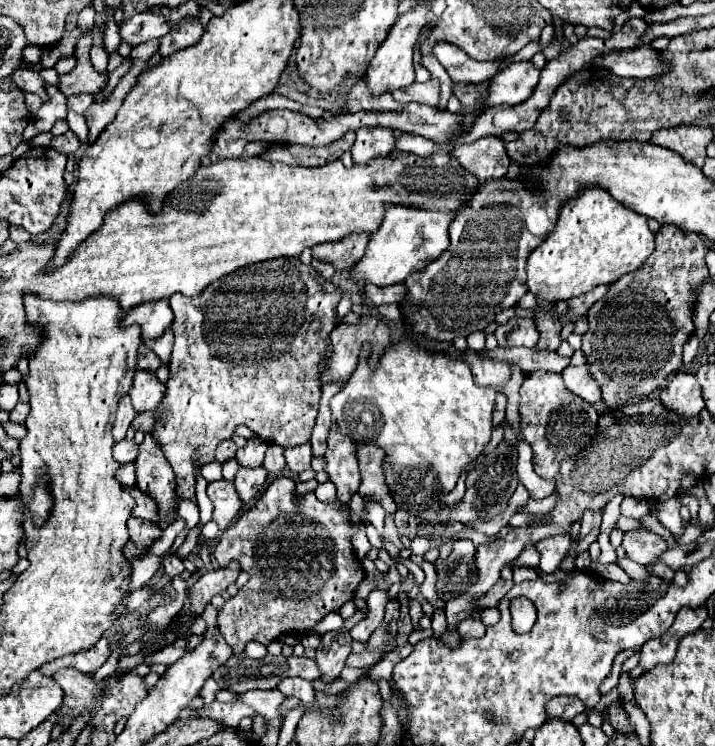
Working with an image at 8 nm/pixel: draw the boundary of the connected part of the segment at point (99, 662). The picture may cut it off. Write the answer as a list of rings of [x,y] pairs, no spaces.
[[[101,638],[93,648],[81,650],[77,654],[67,654],[65,658],[51,660],[39,670],[43,674],[47,674],[47,676],[53,676],[61,668],[75,668],[75,670],[81,670],[85,674],[93,674],[93,672],[97,672],[103,666],[103,662],[109,658],[109,654],[111,654],[109,642],[105,638]]]

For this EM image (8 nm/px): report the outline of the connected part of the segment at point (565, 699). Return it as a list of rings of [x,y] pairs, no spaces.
[[[555,696],[547,702],[547,718],[559,718],[565,722],[571,722],[577,714],[581,714],[585,710],[583,702],[579,702],[579,698],[571,698],[571,696]]]

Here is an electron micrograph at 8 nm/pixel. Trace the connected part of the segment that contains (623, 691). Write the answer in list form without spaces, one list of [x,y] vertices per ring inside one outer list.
[[[627,672],[619,676],[617,690],[619,690],[619,698],[621,698],[621,702],[631,702],[631,700],[633,700],[633,684],[631,684],[631,676],[629,676]]]

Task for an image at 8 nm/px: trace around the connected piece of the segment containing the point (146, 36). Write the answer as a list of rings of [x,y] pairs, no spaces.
[[[149,12],[135,14],[135,16],[131,16],[131,18],[127,18],[127,20],[123,20],[119,24],[121,40],[125,40],[131,46],[139,46],[139,44],[143,44],[147,40],[161,38],[167,32],[169,32],[169,26],[163,20],[163,16],[149,14]]]

